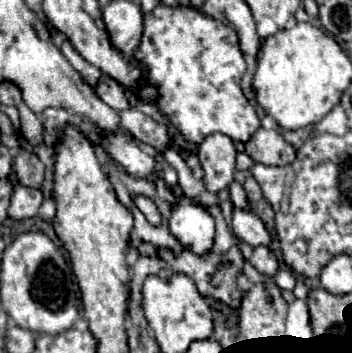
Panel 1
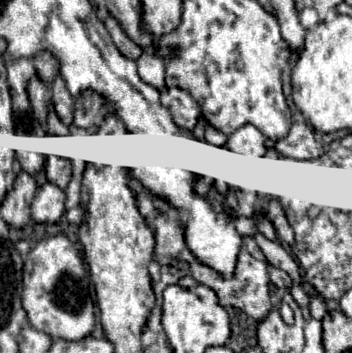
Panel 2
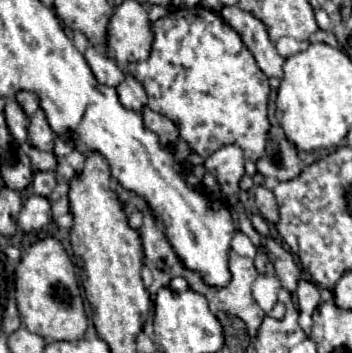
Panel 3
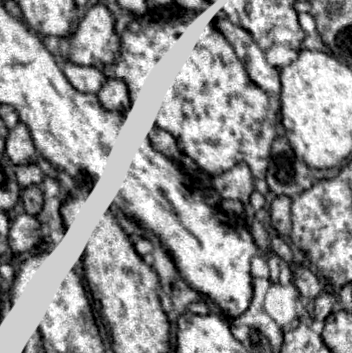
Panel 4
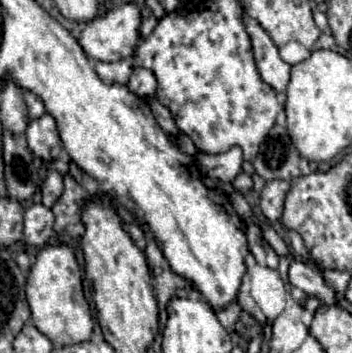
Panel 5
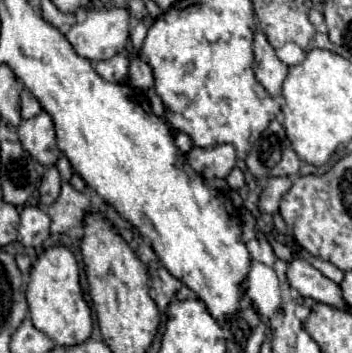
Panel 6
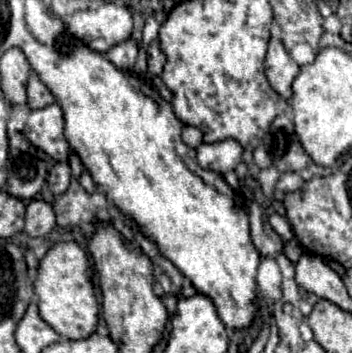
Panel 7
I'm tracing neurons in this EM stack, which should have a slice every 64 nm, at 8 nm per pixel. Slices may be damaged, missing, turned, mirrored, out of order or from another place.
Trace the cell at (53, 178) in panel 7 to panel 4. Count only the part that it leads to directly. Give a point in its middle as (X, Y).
(33, 198)

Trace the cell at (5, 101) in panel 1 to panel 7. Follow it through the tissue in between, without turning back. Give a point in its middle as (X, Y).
(38, 94)

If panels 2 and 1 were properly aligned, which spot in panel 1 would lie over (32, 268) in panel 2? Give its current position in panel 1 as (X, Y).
(13, 266)

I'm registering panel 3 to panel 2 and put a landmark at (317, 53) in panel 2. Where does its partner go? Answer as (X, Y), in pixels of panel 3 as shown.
(295, 77)

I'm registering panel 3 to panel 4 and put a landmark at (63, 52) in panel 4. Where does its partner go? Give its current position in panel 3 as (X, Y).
(88, 43)

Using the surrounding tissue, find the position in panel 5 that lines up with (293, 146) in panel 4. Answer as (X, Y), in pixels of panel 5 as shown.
(289, 134)

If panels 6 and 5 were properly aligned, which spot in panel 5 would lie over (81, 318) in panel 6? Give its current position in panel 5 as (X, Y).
(85, 320)

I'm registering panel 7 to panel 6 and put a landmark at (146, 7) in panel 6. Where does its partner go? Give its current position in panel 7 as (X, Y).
(158, 0)

